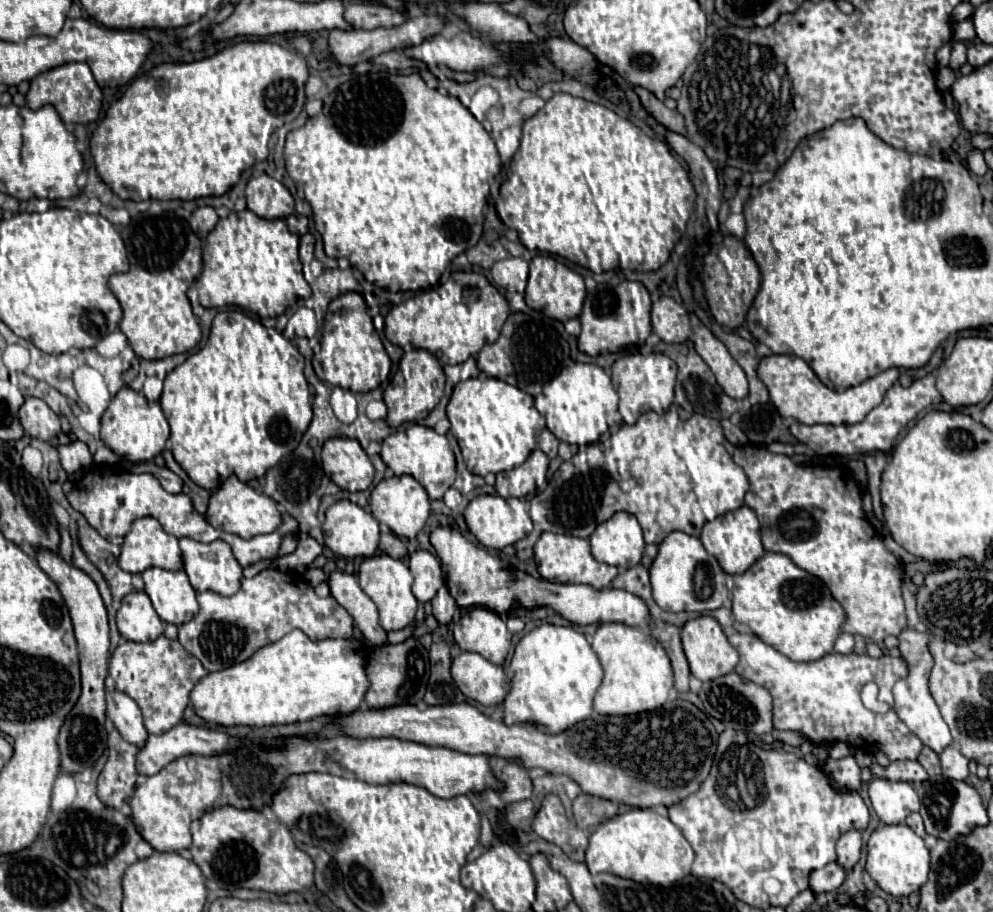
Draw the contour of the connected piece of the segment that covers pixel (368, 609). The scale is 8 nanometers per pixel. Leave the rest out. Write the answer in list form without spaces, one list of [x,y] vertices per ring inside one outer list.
[[[333,572],[327,578],[329,590],[333,598],[351,614],[355,626],[363,632],[363,636],[373,644],[381,646],[387,640],[387,632],[377,622],[377,608],[373,600],[361,590],[353,574]]]

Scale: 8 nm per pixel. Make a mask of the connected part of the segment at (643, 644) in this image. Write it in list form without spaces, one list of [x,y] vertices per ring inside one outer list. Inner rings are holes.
[[[601,624],[591,642],[605,670],[603,682],[595,694],[593,708],[599,714],[623,716],[659,708],[667,702],[673,690],[673,670],[663,646],[645,630],[625,624]]]

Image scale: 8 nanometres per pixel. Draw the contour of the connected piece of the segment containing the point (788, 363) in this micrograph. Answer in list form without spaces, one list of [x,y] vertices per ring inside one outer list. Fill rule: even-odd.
[[[773,354],[761,358],[757,366],[757,376],[767,386],[773,406],[783,418],[795,418],[801,424],[857,424],[861,422],[877,404],[881,404],[885,392],[897,382],[897,368],[889,368],[859,386],[847,388],[845,392],[833,392],[815,376],[809,364],[797,356]]]

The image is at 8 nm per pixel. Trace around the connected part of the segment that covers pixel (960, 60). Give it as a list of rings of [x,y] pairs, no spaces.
[[[955,38],[953,44],[951,44],[951,64],[949,64],[949,68],[951,68],[953,72],[957,72],[959,66],[967,62],[966,52],[967,46],[963,44],[961,40]]]

